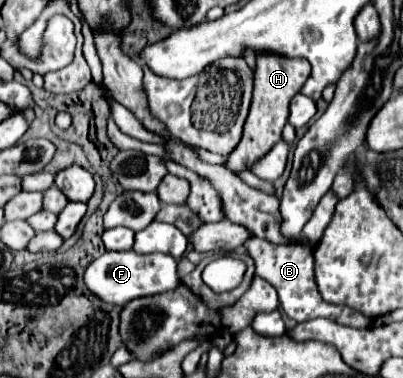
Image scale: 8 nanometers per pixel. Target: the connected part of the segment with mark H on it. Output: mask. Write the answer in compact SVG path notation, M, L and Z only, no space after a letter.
M279 55L257 57L253 101L251 101L249 117L245 121L243 137L241 137L239 145L227 157L225 165L229 171L239 173L243 169L251 169L253 163L259 161L265 153L269 153L271 147L281 139L281 131L289 117L289 101L293 95L299 93L299 89L307 81L309 73L311 73L311 65L307 59L285 59Z

